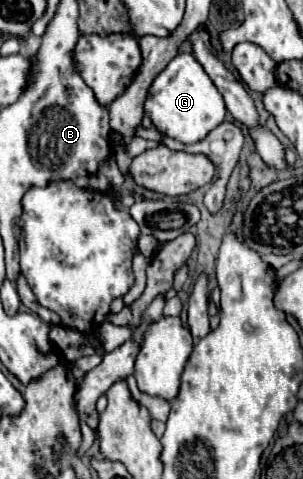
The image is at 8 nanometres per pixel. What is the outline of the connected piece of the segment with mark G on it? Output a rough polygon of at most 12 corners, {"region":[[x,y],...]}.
{"region":[[190,53],[176,55],[144,103],[184,145],[224,123],[224,99]]}

